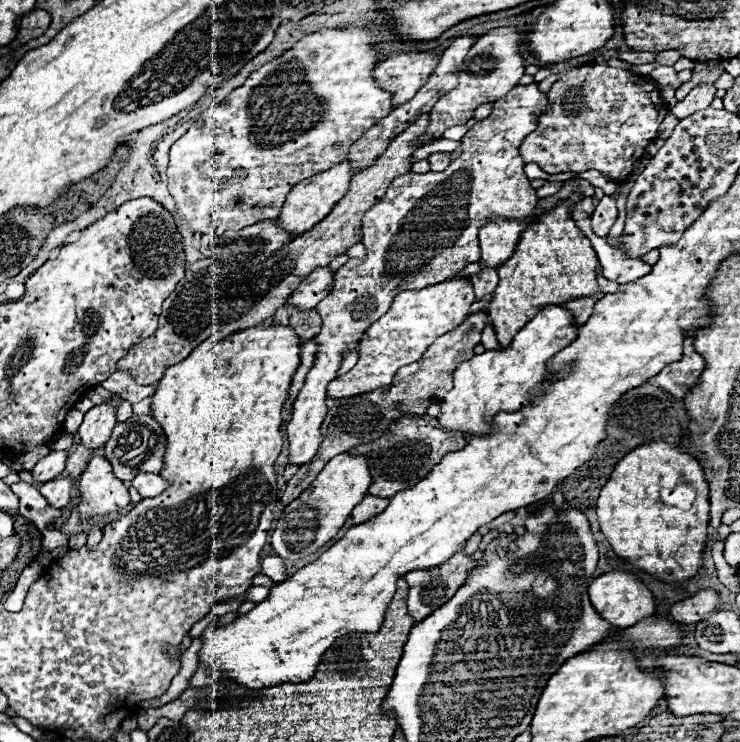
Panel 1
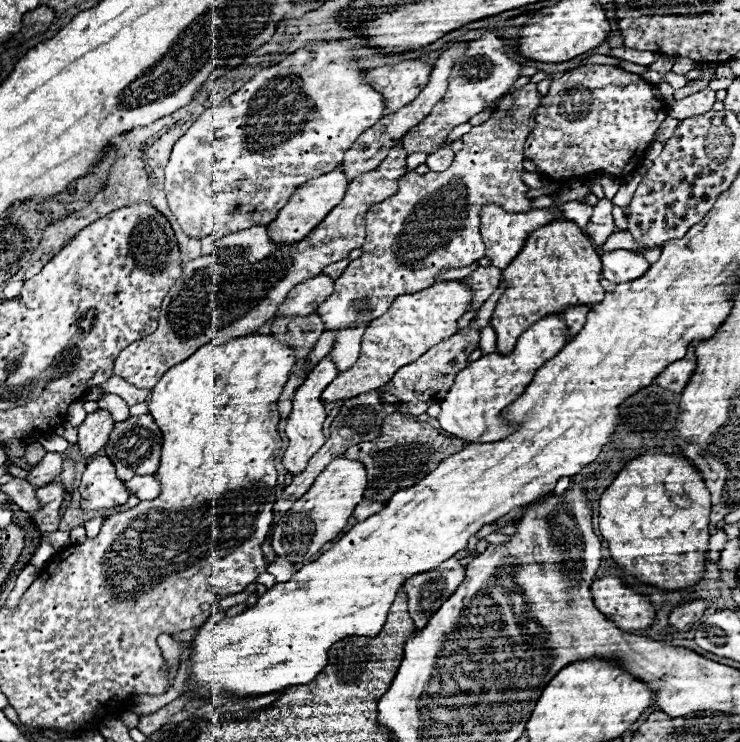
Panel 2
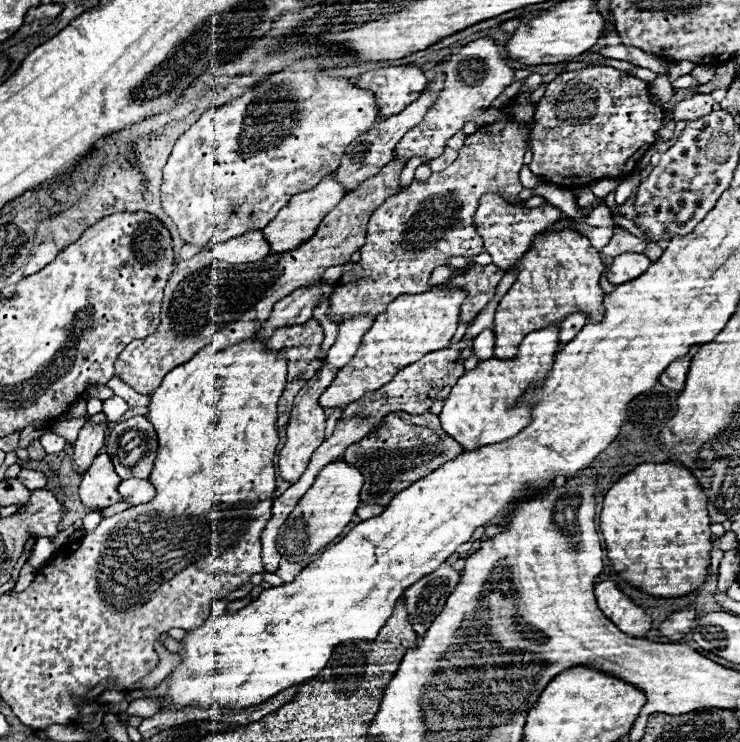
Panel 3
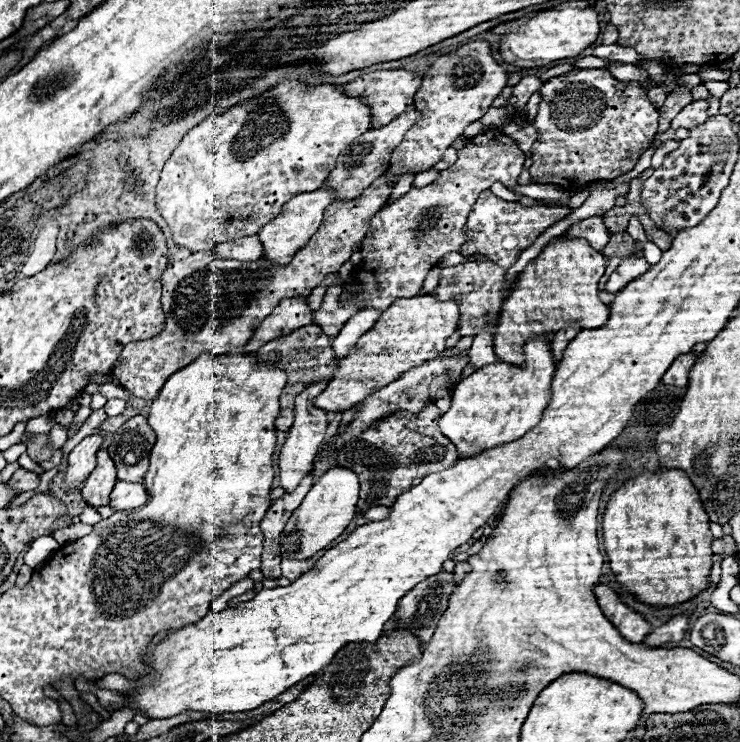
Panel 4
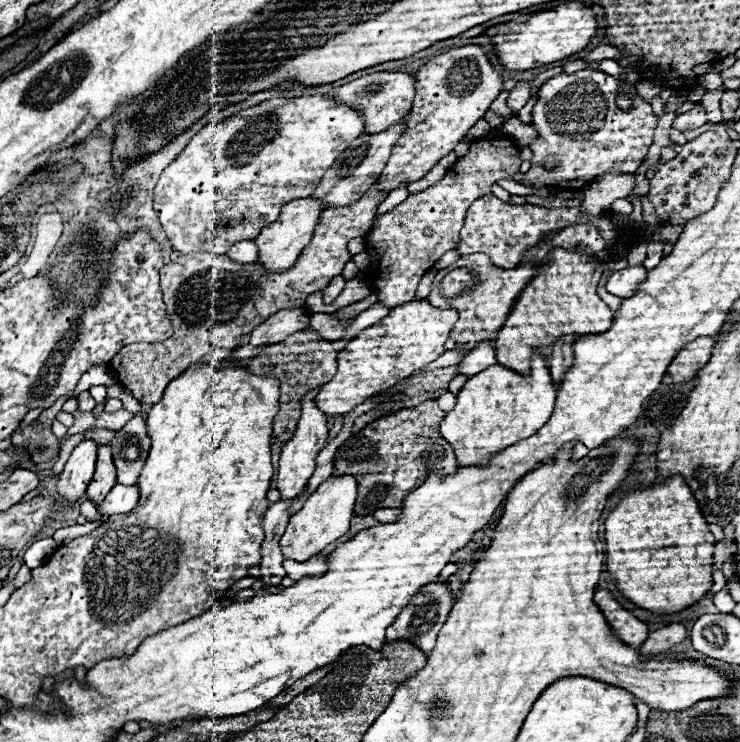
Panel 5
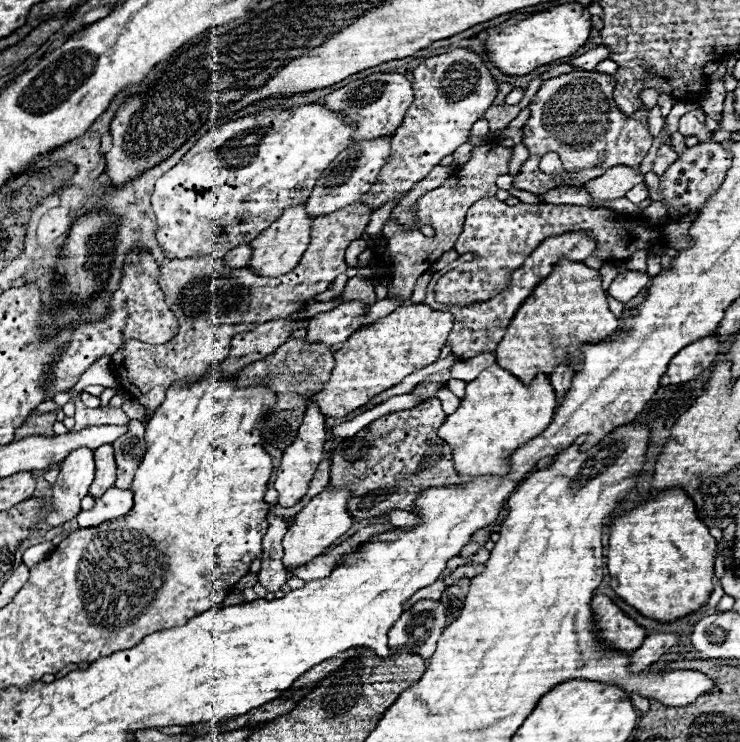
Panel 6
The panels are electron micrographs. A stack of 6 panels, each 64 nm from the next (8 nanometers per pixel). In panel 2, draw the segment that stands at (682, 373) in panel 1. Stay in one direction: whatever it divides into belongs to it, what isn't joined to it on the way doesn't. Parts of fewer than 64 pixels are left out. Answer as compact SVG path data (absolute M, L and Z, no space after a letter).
M690 344L688 346L688 354L678 360L678 362L672 362L662 374L658 374L658 378L654 380L654 384L670 390L670 392L682 392L692 376L696 368L696 356L694 356L694 346Z

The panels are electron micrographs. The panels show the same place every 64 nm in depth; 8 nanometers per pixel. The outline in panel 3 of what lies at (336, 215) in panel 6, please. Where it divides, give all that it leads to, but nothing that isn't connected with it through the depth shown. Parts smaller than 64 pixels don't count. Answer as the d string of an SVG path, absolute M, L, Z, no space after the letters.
M394 158L374 178L368 178L358 190L346 194L320 222L316 234L296 250L282 256L266 256L250 264L218 262L210 250L202 250L190 260L176 262L168 276L162 300L162 322L154 334L130 342L114 364L114 376L144 396L152 396L164 376L176 366L188 362L206 346L224 350L236 342L254 338L256 330L270 316L272 306L286 294L314 286L330 266L340 266L364 246L370 214L398 192L398 180L404 160Z

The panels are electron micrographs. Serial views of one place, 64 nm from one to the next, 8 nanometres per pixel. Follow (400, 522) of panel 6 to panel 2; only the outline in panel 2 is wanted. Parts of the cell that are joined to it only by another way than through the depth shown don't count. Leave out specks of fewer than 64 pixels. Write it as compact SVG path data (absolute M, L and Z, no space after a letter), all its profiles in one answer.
M362 500L362 502L358 504L358 508L354 510L354 516L356 516L356 520L358 520L358 522L362 522L362 520L366 520L368 516L378 514L382 508L384 508L384 504L382 504L382 502L370 502L370 500Z

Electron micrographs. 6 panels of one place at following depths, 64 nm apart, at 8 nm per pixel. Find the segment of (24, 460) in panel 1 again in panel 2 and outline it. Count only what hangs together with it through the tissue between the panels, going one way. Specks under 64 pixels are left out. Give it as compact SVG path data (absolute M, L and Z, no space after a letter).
M32 442L32 444L28 444L24 458L28 460L28 464L36 464L36 462L40 462L44 458L44 454L46 454L46 450L38 442Z

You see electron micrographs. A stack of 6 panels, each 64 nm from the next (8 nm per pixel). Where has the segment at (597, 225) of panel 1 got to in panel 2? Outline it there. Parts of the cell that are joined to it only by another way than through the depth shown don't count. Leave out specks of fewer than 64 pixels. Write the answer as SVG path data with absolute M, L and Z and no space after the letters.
M600 200L594 206L592 218L588 222L588 226L584 228L584 232L590 236L594 246L602 246L614 232L614 218L612 218L612 202L610 200Z

